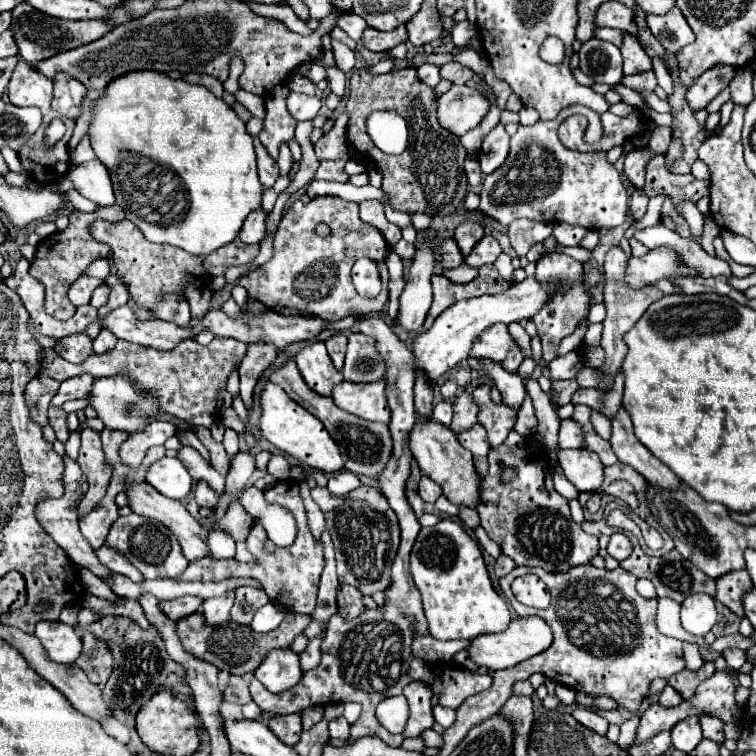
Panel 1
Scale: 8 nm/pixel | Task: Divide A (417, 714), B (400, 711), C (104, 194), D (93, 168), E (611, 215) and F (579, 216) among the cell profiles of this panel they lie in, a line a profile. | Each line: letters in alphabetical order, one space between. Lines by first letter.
A
B
C D
E F

